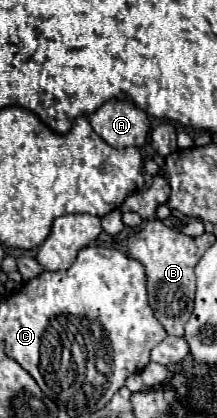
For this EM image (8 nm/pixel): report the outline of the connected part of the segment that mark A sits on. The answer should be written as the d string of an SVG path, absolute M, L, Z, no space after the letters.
M109 100L89 116L93 130L115 148L143 146L149 134L149 118L131 102Z

